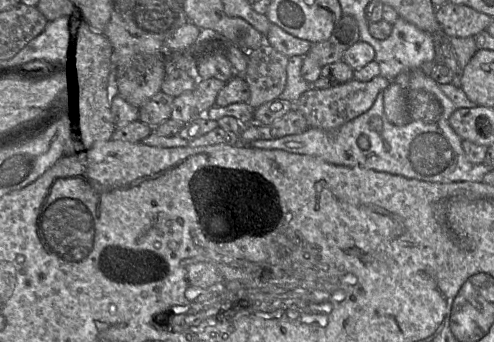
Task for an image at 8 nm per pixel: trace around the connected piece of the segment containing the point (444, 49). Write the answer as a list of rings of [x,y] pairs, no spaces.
[[[442,29],[432,34],[435,58],[437,64],[447,66],[452,71],[452,81],[456,87],[461,87],[461,79],[465,66],[478,50],[473,37],[451,37]]]

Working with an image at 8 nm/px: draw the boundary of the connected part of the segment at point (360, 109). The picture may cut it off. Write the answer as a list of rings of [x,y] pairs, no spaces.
[[[378,75],[368,82],[359,82],[352,79],[327,89],[315,89],[311,86],[311,88],[303,93],[293,104],[294,108],[303,114],[309,128],[334,131],[368,111],[375,102],[378,93],[381,91],[384,92],[389,84],[390,82],[387,79]]]

